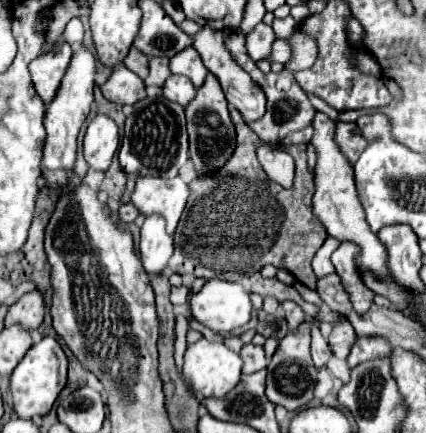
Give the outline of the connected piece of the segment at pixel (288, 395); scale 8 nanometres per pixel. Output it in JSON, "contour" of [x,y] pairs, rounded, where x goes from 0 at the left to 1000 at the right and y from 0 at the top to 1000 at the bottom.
{"contour":[[[709,748],[700,762],[676,767],[662,785],[653,808],[638,822],[638,836],[629,841],[629,868],[624,868],[624,915],[638,933],[667,938],[671,947],[709,947],[728,933],[737,919],[737,896],[746,882],[746,855],[732,841],[728,827],[728,753]]]}

